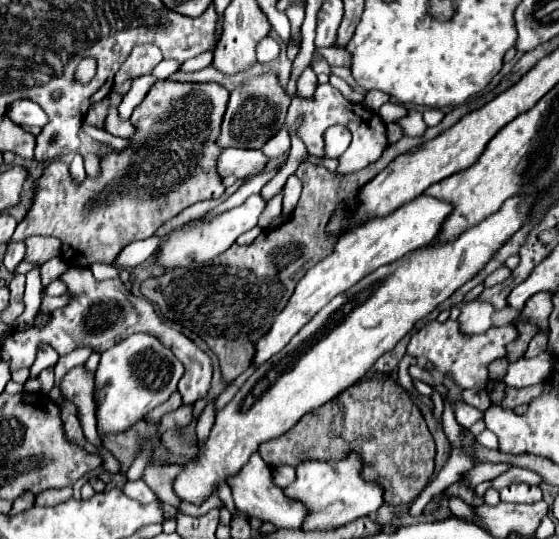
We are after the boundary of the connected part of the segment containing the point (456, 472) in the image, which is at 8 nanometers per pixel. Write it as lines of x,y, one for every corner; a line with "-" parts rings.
449,375
443,379
443,387
447,389
447,393
443,397
443,405
445,405
445,409
443,409
443,429
445,429
447,439
451,443
451,455
449,455
449,461
445,463
445,467
435,477
435,481
421,491
417,501
413,501
413,505
409,509
411,517
421,515
421,511
425,509
425,505
429,503
429,499
433,495
443,493
449,485
453,485
457,481
457,477
461,477
461,473
465,473
465,469
471,469
475,465
473,449
471,449
473,435
457,423
455,411
453,411
453,403
461,401
463,389
459,389
459,385
455,385
455,381

